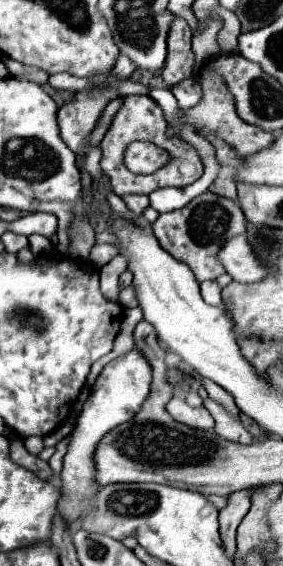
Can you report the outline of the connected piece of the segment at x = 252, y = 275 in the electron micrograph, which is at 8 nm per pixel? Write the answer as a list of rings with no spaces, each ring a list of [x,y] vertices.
[[[247,235],[229,239],[219,251],[219,259],[225,271],[239,283],[255,283],[267,277],[267,267],[253,253],[253,247],[247,241]]]

